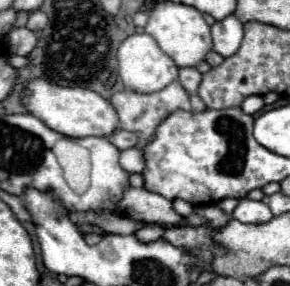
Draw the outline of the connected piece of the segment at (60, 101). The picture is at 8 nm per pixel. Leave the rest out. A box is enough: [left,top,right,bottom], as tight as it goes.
[22,79,118,139]

